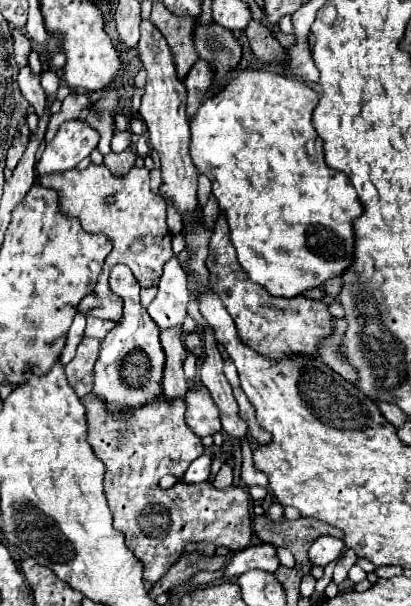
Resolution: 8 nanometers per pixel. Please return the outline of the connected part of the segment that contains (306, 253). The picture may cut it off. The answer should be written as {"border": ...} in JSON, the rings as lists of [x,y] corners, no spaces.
{"border":[[[247,69],[247,71],[241,71],[237,75],[237,79],[233,79],[221,93],[209,97],[201,105],[197,115],[191,119],[191,149],[189,151],[191,151],[191,157],[193,157],[197,171],[209,177],[209,181],[213,185],[213,195],[217,197],[219,207],[229,221],[231,243],[237,251],[239,265],[245,269],[245,273],[249,275],[251,281],[265,287],[269,291],[269,295],[273,295],[273,297],[285,297],[285,299],[299,297],[305,291],[323,285],[327,279],[343,275],[343,271],[347,271],[353,265],[353,243],[355,243],[353,221],[357,217],[361,217],[363,207],[361,207],[361,201],[357,199],[355,187],[349,183],[349,177],[345,177],[343,173],[337,173],[325,165],[323,145],[321,145],[321,141],[315,133],[315,127],[311,123],[311,113],[313,113],[317,101],[319,101],[319,95],[309,85],[305,85],[297,79],[283,77],[283,75],[265,71],[265,69],[255,69],[255,71]]]}

